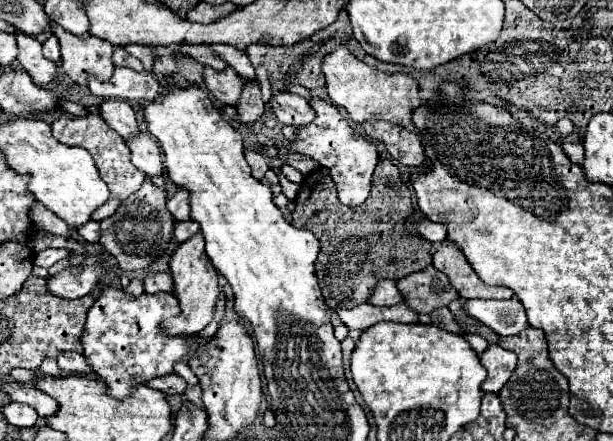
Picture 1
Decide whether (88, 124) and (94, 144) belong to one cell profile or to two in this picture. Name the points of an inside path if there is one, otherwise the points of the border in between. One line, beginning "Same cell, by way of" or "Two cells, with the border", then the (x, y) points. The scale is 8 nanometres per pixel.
Same cell, by way of (87, 134)

